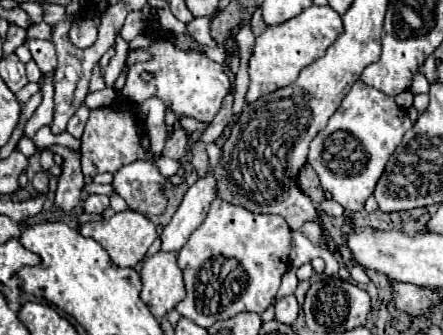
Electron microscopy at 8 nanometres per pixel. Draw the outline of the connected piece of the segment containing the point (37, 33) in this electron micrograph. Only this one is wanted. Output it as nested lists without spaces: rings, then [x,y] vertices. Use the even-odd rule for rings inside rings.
[[[31,25],[27,35],[33,39],[51,39],[51,31],[53,31],[51,25]]]

